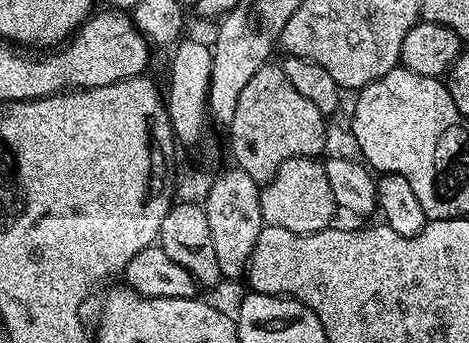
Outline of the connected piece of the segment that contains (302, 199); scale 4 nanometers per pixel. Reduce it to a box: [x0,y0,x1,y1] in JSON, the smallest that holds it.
[261,157,337,233]

